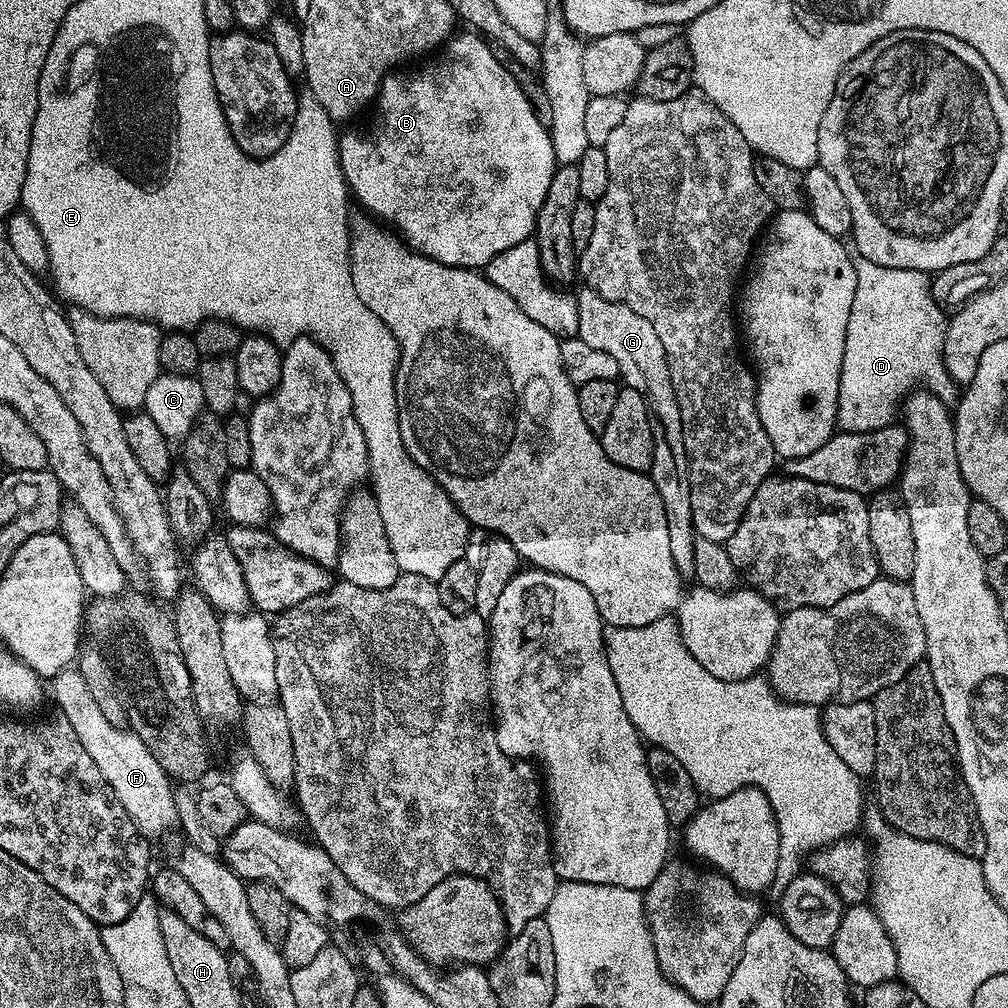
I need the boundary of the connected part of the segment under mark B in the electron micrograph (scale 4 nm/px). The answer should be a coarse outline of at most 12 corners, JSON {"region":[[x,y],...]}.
{"region":[[484,36],[339,137],[365,213],[483,270],[536,231],[549,129]]}

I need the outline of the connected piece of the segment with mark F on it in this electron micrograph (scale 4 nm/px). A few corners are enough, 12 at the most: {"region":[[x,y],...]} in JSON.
{"region":[[69,666],[50,696],[142,835],[176,828],[170,778]]}

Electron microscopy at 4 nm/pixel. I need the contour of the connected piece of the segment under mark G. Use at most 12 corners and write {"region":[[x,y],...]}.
{"region":[[587,286],[578,339],[646,398],[670,558],[695,577],[682,410],[654,326]]}

